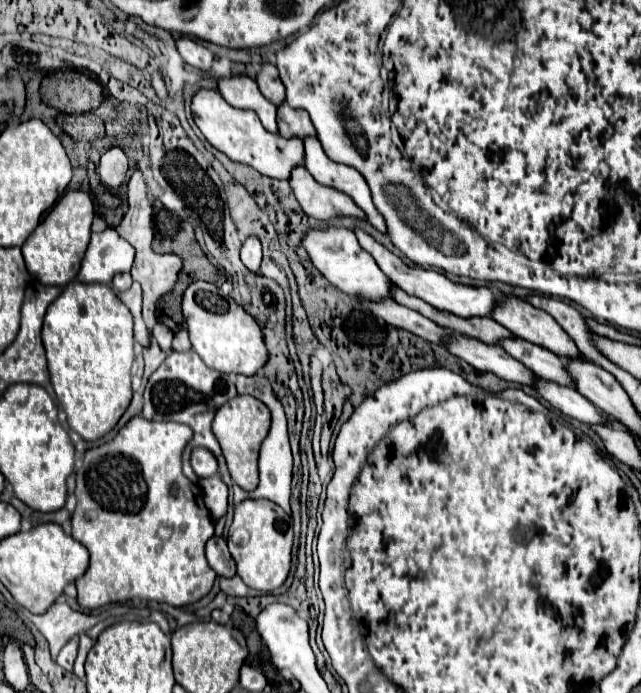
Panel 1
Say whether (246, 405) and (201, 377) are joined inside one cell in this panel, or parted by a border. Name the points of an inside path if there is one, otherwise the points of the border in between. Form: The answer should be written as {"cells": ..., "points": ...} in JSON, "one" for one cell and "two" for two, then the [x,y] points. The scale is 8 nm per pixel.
{"cells":"two","points":[[222,454],[221,447],[212,431],[213,418],[216,416],[217,410],[227,403],[227,400],[232,400],[238,395]]}

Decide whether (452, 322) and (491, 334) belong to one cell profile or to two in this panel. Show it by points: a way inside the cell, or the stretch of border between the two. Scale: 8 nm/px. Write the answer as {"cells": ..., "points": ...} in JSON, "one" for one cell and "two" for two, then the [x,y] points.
{"cells":"one","points":[[476,331]]}

